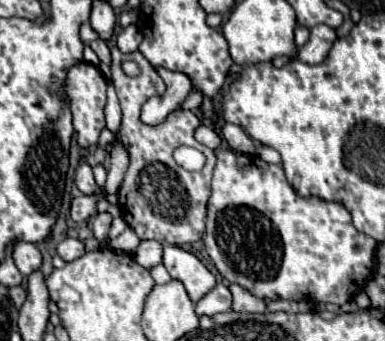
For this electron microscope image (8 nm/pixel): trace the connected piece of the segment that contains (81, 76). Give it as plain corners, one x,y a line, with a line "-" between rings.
79,63
69,69
67,93
71,97
73,125
79,145
85,149
95,145
105,129
105,89
107,81
95,65

